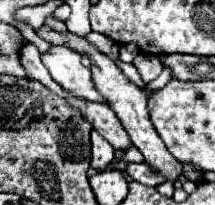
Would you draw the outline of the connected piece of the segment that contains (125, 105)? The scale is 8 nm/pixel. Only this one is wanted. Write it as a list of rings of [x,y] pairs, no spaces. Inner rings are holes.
[[[49,25],[39,27],[35,33],[37,33],[41,39],[45,39],[47,43],[51,43],[51,45],[55,45],[55,43],[69,43],[71,49],[75,49],[75,51],[79,51],[81,55],[87,55],[87,57],[91,59],[91,73],[93,73],[93,83],[95,83],[97,91],[109,101],[111,109],[115,111],[115,115],[119,117],[121,125],[123,125],[125,131],[129,133],[133,145],[143,153],[145,163],[149,163],[153,169],[157,169],[165,179],[175,181],[175,179],[181,175],[181,163],[165,149],[165,143],[161,141],[161,137],[159,137],[157,131],[153,129],[151,119],[149,119],[149,109],[147,109],[147,95],[145,95],[139,87],[135,87],[135,85],[123,75],[123,71],[121,71],[107,55],[99,53],[97,47],[91,45],[85,37],[79,37],[79,35],[69,33],[69,31],[67,31],[67,33],[59,33],[59,31],[51,29]]]

